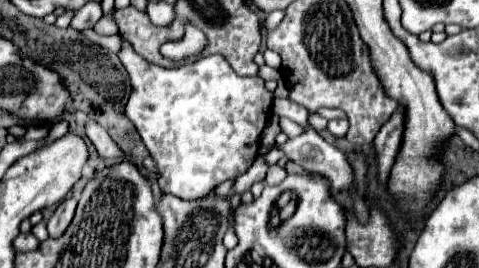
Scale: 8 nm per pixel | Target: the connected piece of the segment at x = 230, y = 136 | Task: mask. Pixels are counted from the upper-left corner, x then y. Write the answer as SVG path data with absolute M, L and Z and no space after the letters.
M124 38L118 58L124 64L132 84L132 92L126 104L126 116L136 126L142 142L156 162L162 192L178 196L182 200L202 200L212 194L218 184L222 184L224 180L234 180L252 166L258 152L260 134L266 126L274 98L272 92L266 90L262 78L238 76L220 54L200 57L194 64L184 64L178 68L148 64Z

